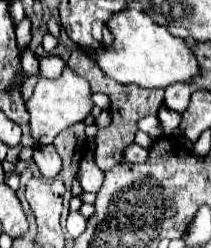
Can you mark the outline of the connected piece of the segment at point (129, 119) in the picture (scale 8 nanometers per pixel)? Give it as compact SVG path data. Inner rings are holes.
M81 49L71 53L67 65L73 67L75 73L79 73L81 77L85 77L91 83L91 91L105 93L111 99L111 109L109 109L111 123L107 127L101 127L97 131L97 139L95 139L95 143L97 143L95 161L101 171L107 171L121 161L121 149L125 149L125 145L133 143L133 137L137 131L137 121L145 115L157 115L157 109L163 103L163 89L141 89L139 85L121 85L121 83L113 81L111 77L105 77L105 73L101 73L101 69L97 69L93 65L93 59Z

